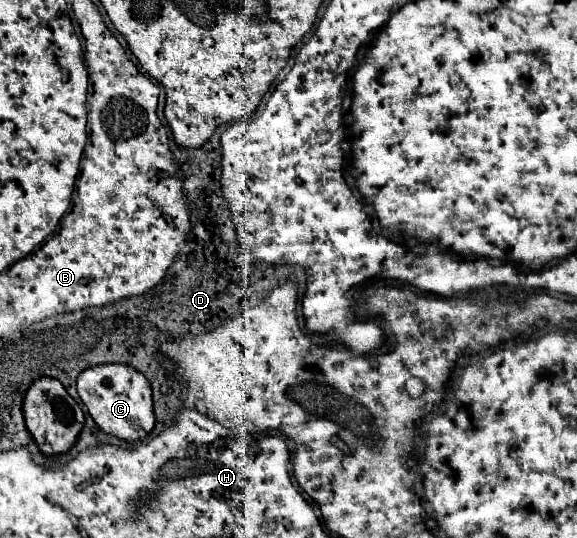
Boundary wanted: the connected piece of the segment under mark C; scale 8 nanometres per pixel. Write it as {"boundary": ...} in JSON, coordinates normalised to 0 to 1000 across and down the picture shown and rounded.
{"boundary":[[[166,678],[146,686],[132,704],[132,727],[149,753],[159,779],[170,794],[191,809],[205,809],[222,820],[236,820],[253,812],[267,794],[267,764],[263,764],[263,727],[256,704],[229,686],[225,678]]]}

